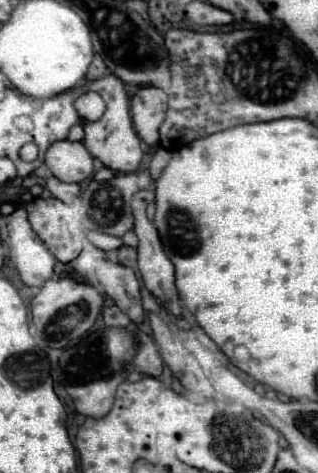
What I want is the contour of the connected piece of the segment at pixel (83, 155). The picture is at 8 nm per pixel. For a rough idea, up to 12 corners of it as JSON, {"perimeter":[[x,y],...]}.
{"perimeter":[[57,141],[45,165],[65,183],[94,172],[94,158],[81,141]]}

